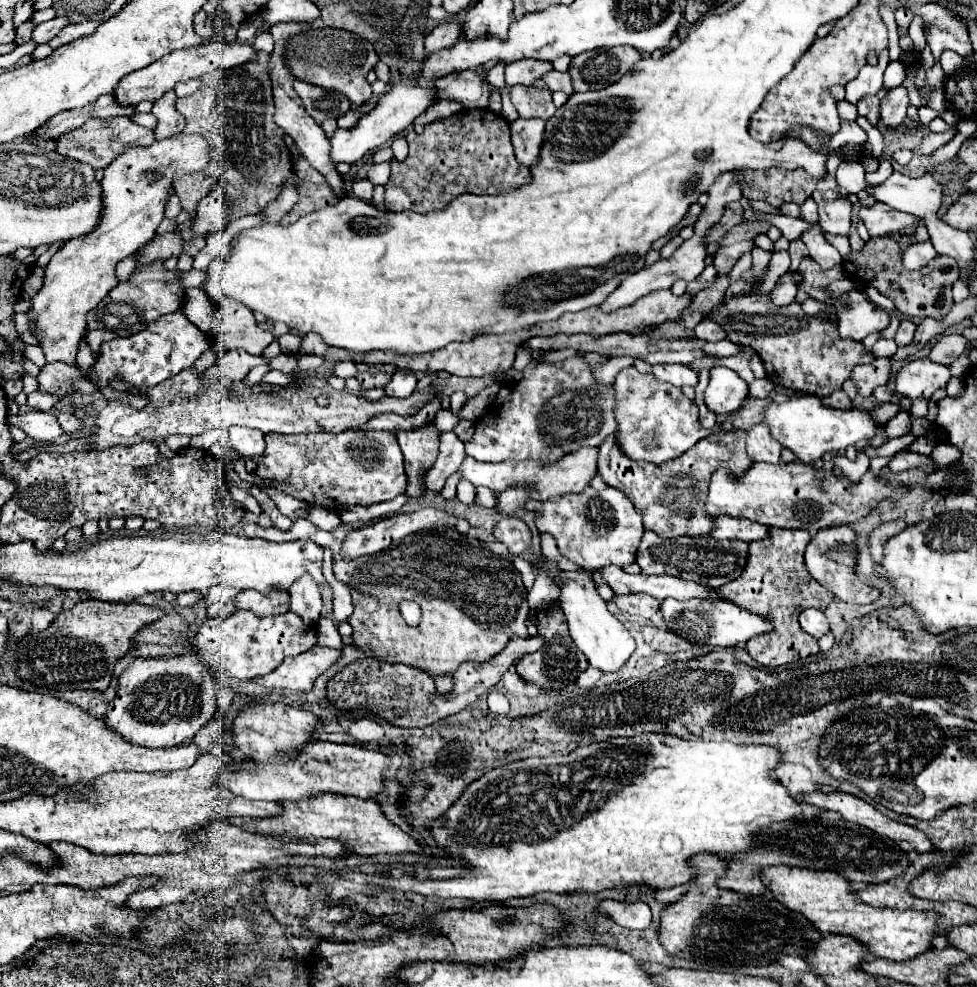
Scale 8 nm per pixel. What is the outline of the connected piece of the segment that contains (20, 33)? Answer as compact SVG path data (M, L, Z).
M25 21L19 29L17 29L17 39L15 39L15 45L21 45L25 41L31 39L31 33L33 33L33 21Z

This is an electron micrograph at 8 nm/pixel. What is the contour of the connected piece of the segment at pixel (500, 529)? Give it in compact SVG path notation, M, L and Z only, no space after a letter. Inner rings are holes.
M503 519L493 529L493 535L513 553L519 555L531 547L531 533L521 519Z

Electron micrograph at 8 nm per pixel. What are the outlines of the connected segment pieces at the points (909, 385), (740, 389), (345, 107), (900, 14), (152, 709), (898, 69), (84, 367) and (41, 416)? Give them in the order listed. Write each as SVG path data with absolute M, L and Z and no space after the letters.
M931 359L911 361L897 373L897 391L907 395L915 403L915 415L927 415L929 397L947 385L951 379L951 371L945 365L933 363Z
M713 367L705 389L705 403L715 413L733 413L749 395L747 383L727 367Z
M295 81L295 91L301 97L307 113L317 121L325 121L325 119L337 119L341 115L345 115L351 109L351 101L333 89L321 89L317 85L311 83L303 83L303 81Z
M901 5L901 7L895 11L895 21L897 21L897 25L899 25L903 31L907 31L911 19L913 19L913 13L911 13L911 9L907 9L905 5Z
M239 609L225 619L207 619L201 625L199 635L195 637L195 643L197 651L193 651L191 655L171 659L135 659L119 679L119 689L115 699L107 707L105 723L127 737L127 741L135 741L145 747L173 747L187 743L205 723L213 719L217 711L215 701L219 693L219 681L239 683L271 673L285 657L301 655L311 649L317 643L317 627L303 623L303 619L291 611L271 617L259 617L253 611Z
M900 61L890 62L884 72L883 86L893 89L901 85L906 77L906 68Z
M81 345L79 347L79 353L77 353L77 367L89 375L89 371L93 369L93 363L95 363L95 359L91 355L89 345Z
M31 410L23 414L9 415L7 421L9 425L20 428L26 435L31 435L35 441L41 443L55 441L63 433L63 429L57 423L57 417L45 411Z

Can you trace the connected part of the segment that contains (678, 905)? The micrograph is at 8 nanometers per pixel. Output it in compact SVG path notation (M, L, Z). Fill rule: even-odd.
M697 853L689 859L693 879L687 893L661 911L659 943L669 955L689 959L705 971L715 967L769 965L783 955L803 957L813 945L815 929L803 917L783 909L771 897L745 897L719 889L715 881L723 875L725 863L713 853Z

